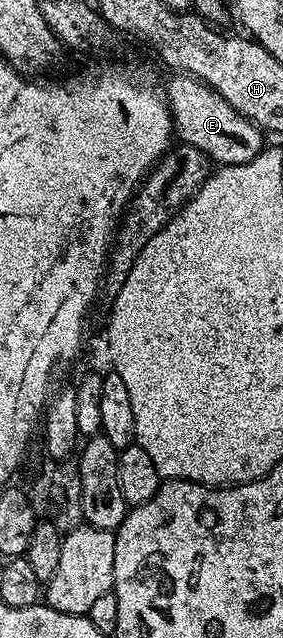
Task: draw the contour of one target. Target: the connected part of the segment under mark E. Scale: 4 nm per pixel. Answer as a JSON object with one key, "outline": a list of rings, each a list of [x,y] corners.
{"outline":[[[180,73],[171,78],[165,85],[165,96],[172,113],[174,132],[182,144],[201,150],[220,166],[246,164],[264,150],[265,137],[261,129],[235,113],[235,109],[205,83]]]}

